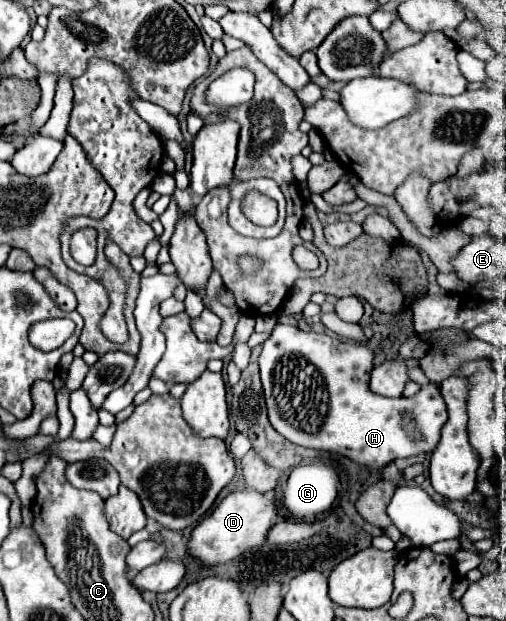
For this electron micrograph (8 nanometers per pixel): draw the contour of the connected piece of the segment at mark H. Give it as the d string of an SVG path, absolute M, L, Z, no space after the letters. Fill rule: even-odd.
M277 323L271 337L263 343L263 351L259 357L261 367L261 381L263 381L263 395L267 403L267 415L277 433L289 439L293 445L315 449L315 451L329 451L343 455L357 465L379 471L387 467L391 461L399 457L415 457L421 451L433 451L441 439L441 427L445 425L447 411L445 401L441 399L441 391L435 383L425 383L413 397L399 397L387 399L371 393L369 389L369 373L373 369L373 351L367 343L351 343L351 341L337 341L323 333L303 333L295 325ZM409 411L419 421L419 429L423 431L425 439L413 443L403 433L401 417Z

